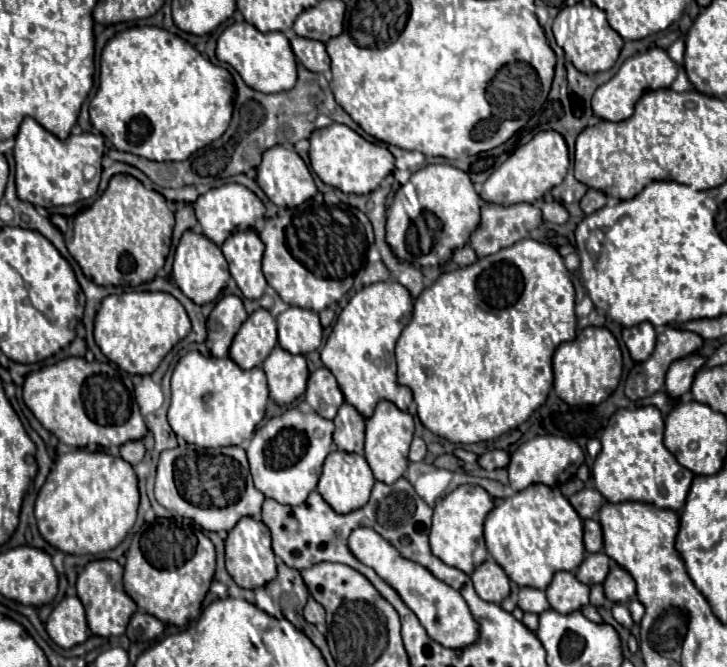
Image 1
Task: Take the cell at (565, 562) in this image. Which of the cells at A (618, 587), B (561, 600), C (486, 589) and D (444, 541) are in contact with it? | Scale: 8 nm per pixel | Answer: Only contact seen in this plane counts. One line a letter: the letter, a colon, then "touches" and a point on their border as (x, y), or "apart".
A: apart
B: touches (555, 573)
C: touches (502, 568)
D: touches (483, 527)

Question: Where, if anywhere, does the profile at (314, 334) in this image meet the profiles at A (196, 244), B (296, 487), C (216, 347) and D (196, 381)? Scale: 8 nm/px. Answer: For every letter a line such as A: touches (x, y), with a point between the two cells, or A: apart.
A: apart
B: apart
C: apart
D: apart

